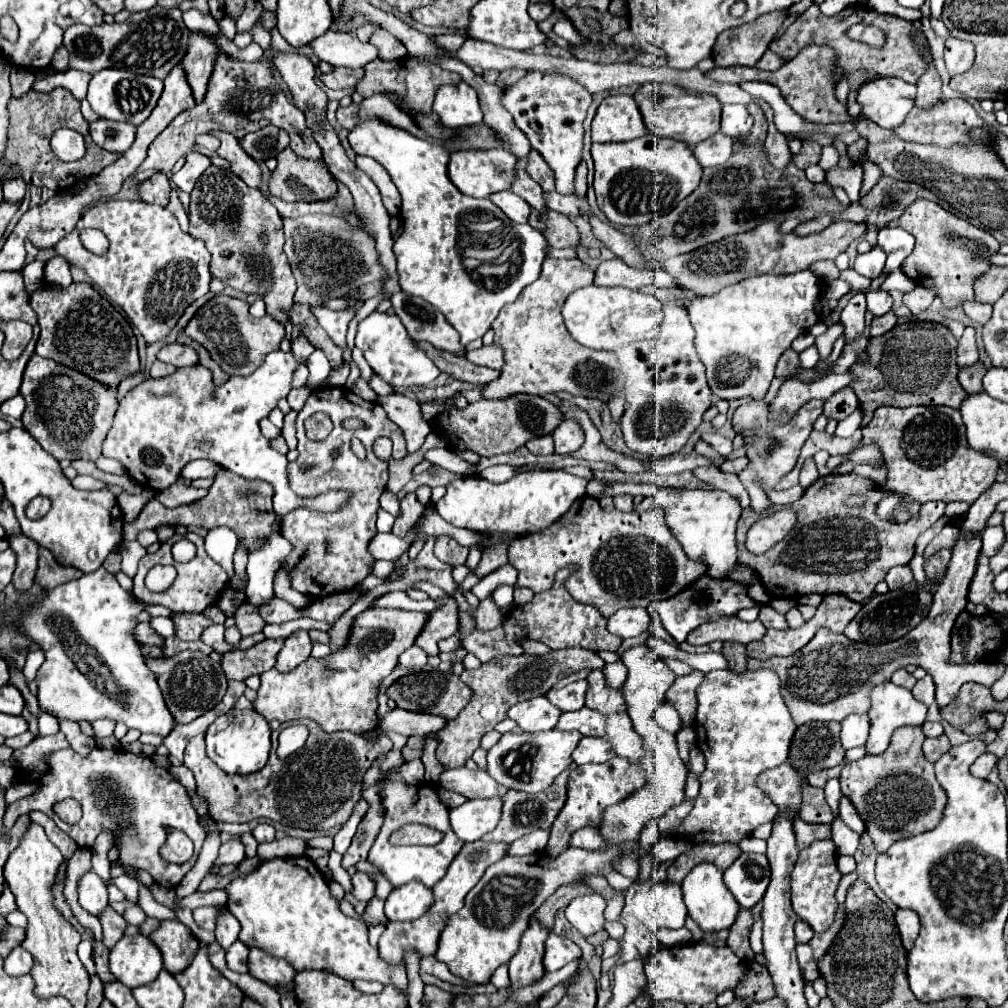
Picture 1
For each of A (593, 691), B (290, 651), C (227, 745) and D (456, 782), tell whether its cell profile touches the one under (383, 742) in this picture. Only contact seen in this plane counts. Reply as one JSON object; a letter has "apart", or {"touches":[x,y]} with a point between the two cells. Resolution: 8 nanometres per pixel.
{"A":"apart","B":"apart","C":{"touches":[235,774]},"D":"apart"}

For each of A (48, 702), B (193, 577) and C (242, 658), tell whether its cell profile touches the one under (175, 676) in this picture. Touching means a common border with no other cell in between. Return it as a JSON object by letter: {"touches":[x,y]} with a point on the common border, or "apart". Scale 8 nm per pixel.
{"A":{"touches":[159,689]},"B":"apart","C":{"touches":[223,670]}}

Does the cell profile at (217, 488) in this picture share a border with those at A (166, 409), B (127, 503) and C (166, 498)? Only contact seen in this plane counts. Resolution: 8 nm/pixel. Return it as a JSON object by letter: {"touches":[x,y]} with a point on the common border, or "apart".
{"A":{"touches":[273,497]},"B":{"touches":[139,512]},"C":{"touches":[178,505]}}

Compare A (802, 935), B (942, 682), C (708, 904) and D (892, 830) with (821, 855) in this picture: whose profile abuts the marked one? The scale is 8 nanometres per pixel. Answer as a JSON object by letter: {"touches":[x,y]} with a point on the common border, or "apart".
{"A":{"touches":[807,923]},"B":"apart","C":"apart","D":"apart"}

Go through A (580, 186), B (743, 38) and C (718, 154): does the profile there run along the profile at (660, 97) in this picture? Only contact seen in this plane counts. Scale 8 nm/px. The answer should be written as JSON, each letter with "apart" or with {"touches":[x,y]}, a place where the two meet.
{"A":"apart","B":"apart","C":{"touches":[705,139]}}

